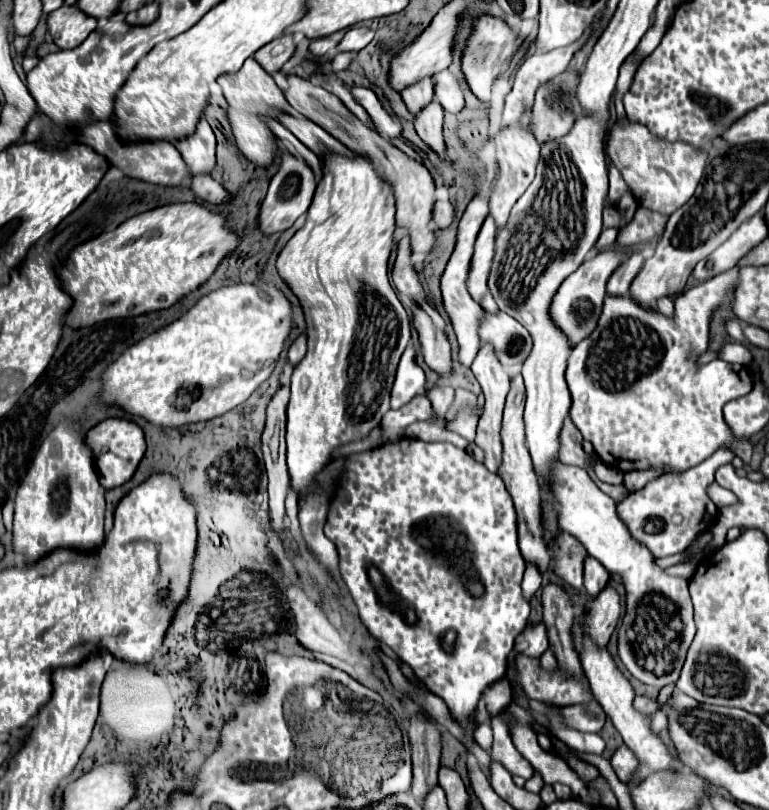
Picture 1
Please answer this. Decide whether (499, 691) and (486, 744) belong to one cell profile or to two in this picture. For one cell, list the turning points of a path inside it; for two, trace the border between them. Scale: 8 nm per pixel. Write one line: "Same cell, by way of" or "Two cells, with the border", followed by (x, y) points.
Two cells, with the border (476, 724), (482, 724), (484, 722), (491, 721)

